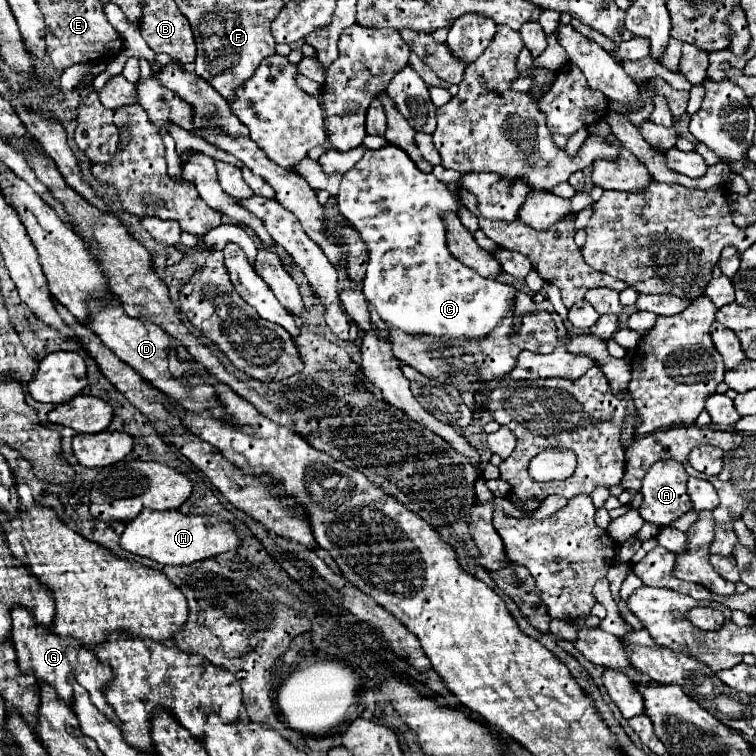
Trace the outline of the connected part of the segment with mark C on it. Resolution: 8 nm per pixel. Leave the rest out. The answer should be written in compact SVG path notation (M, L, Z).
M385 145L381 149L369 149L365 151L365 155L361 157L361 161L357 161L357 165L353 169L349 169L347 173L343 173L343 179L341 179L341 189L337 193L337 205L341 209L341 215L359 231L361 239L367 243L369 247L369 265L367 265L367 275L363 279L363 293L367 297L367 301L371 301L381 319L393 327L399 327L411 335L437 335L437 337L485 337L507 313L509 313L509 305L513 301L513 295L515 295L515 287L513 285L503 285L495 279L485 279L481 277L477 271L473 271L471 267L463 265L459 259L455 259L449 249L447 249L447 243L445 243L445 225L443 221L439 219L439 213L443 211L453 211L457 213L459 211L459 201L455 199L455 195L447 189L445 183L441 183L433 173L423 173L415 167L415 163L409 159L409 155L405 155L405 151L401 151L399 147L393 147L393 145Z

